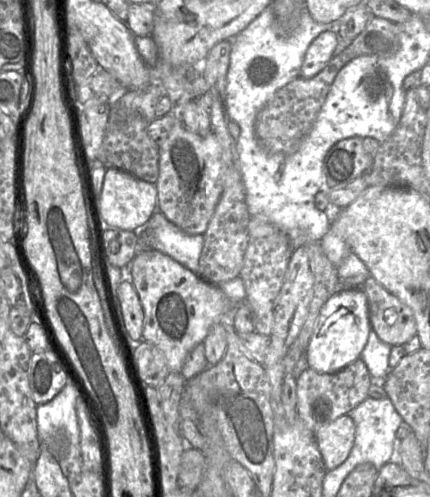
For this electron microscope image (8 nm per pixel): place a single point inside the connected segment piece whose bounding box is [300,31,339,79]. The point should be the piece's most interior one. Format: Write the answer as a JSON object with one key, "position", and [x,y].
{"position":[321,50]}

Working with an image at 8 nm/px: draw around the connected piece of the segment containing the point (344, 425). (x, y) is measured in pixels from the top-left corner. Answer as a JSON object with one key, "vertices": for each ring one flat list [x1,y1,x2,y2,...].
{"vertices":[[343,415,314,433,327,471,336,469,348,458,355,441,355,424]]}

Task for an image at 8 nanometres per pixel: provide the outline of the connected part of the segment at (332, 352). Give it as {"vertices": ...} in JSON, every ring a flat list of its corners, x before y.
{"vertices":[[362,288,343,289,331,296,321,309,306,348,308,366,320,373,336,373,360,358,372,330,366,295]]}

